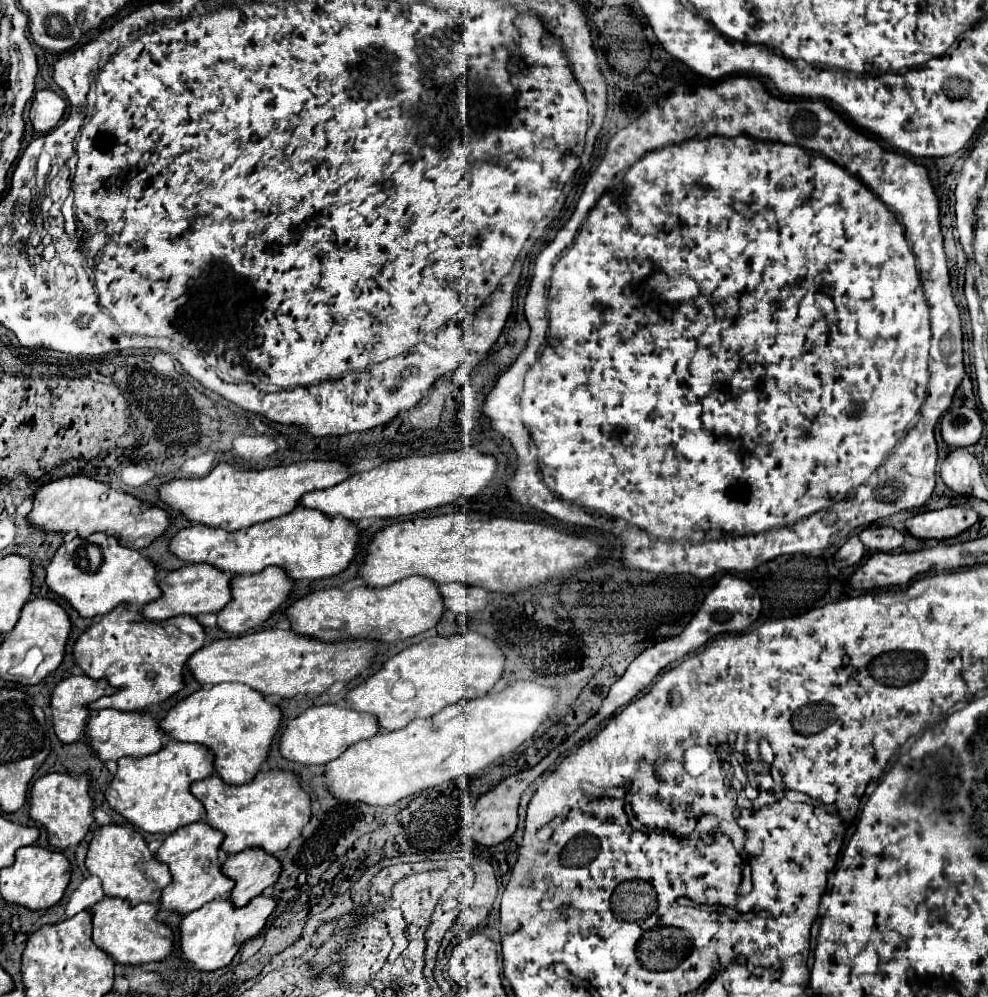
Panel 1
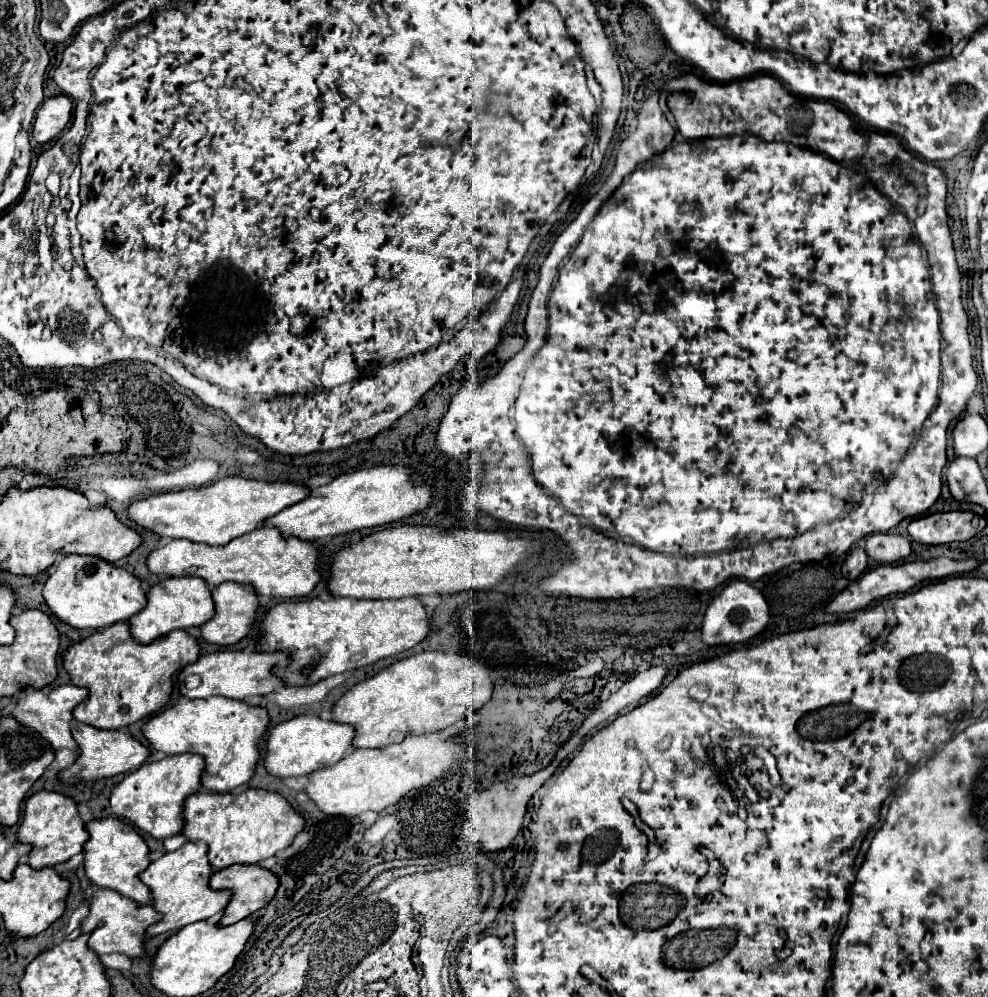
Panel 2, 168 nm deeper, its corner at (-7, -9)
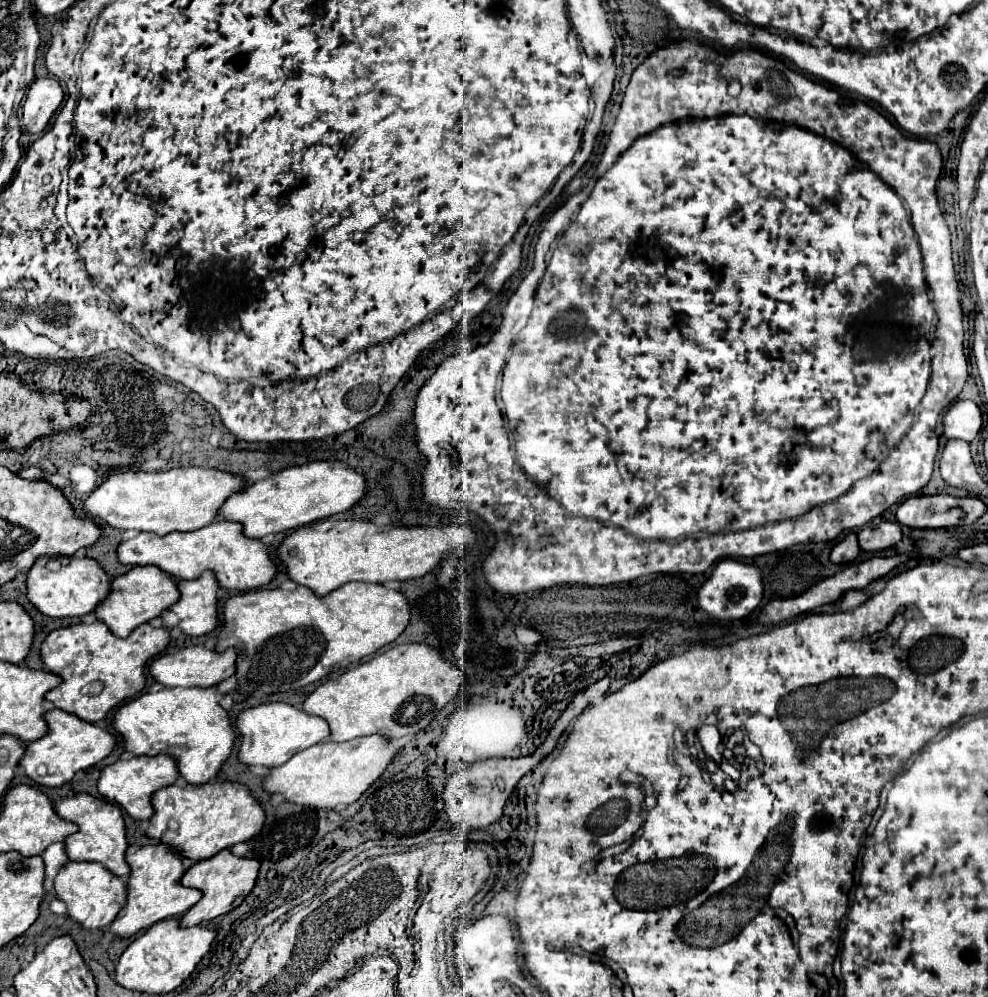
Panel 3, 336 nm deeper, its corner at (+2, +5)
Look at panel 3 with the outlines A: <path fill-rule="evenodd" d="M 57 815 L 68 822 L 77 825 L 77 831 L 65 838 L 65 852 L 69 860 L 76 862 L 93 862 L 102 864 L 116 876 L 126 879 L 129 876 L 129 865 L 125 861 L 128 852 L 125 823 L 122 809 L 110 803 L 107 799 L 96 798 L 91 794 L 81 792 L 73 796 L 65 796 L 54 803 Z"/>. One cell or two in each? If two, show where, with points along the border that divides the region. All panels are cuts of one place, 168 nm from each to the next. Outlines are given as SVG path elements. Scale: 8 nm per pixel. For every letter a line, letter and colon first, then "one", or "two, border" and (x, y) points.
A: one

